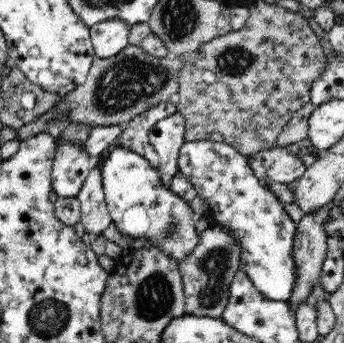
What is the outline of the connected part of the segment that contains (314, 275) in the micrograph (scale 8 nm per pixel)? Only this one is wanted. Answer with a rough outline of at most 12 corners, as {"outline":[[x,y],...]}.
{"outline":[[312,212],[297,222],[293,248],[294,311],[311,298],[328,248],[324,222]]}

